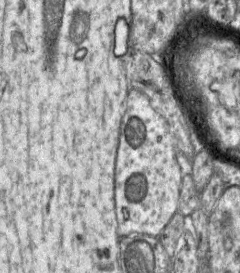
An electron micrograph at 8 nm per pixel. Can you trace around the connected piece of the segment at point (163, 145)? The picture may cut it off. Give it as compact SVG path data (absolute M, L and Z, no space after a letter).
M129 89L126 110L122 118L114 176L114 203L117 234L120 238L130 235L158 237L172 216L178 212L183 175L176 159L174 137L165 118L151 105L143 93Z

